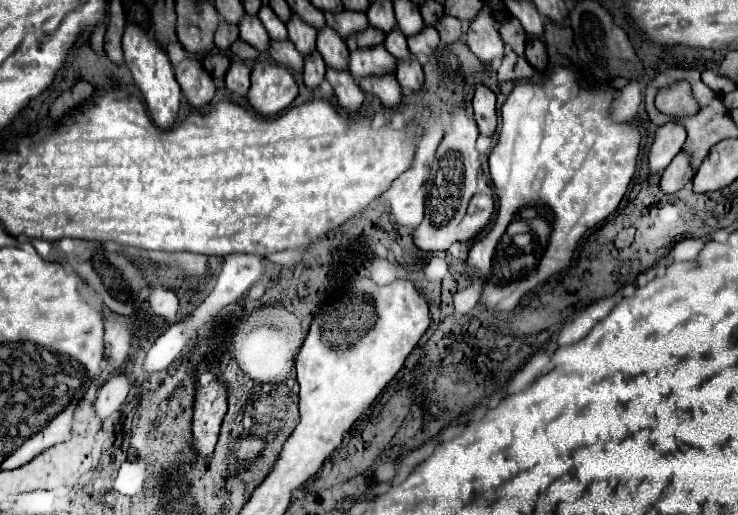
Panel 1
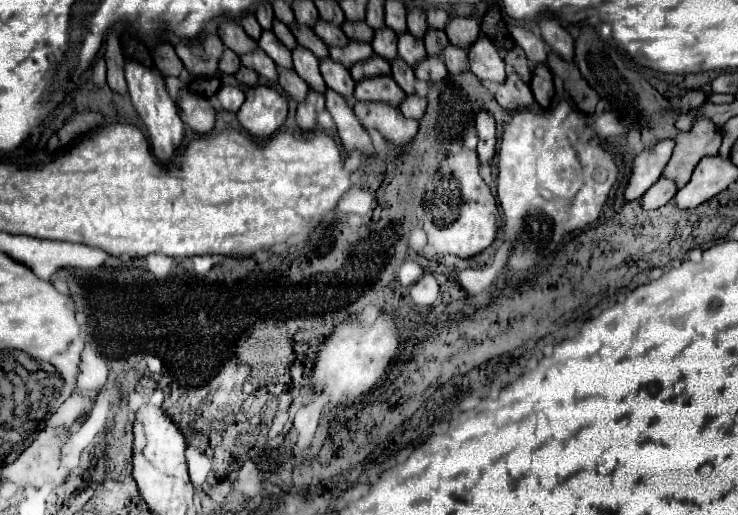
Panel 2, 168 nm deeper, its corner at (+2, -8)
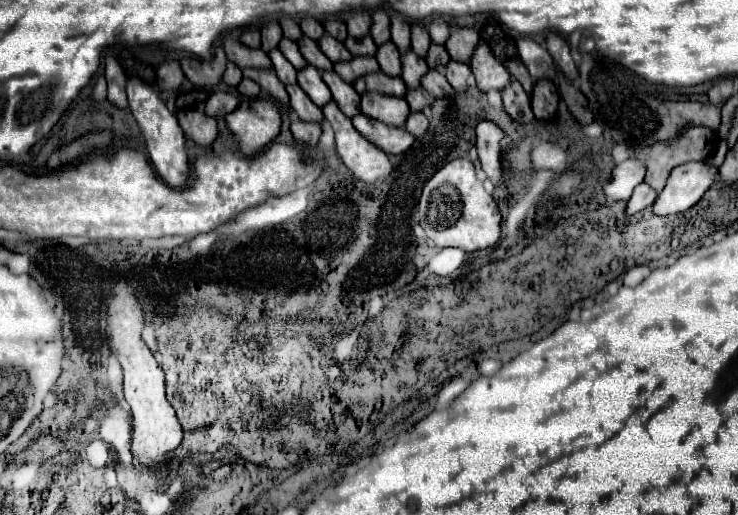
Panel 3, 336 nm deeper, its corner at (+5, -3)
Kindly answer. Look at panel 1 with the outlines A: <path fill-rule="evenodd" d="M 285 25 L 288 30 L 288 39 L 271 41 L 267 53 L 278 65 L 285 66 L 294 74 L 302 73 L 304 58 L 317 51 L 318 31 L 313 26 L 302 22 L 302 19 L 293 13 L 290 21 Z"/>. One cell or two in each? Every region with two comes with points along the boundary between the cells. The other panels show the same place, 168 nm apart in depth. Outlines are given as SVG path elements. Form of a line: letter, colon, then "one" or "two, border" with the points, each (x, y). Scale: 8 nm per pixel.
A: two, border (288, 38), (296, 48), (305, 56)

